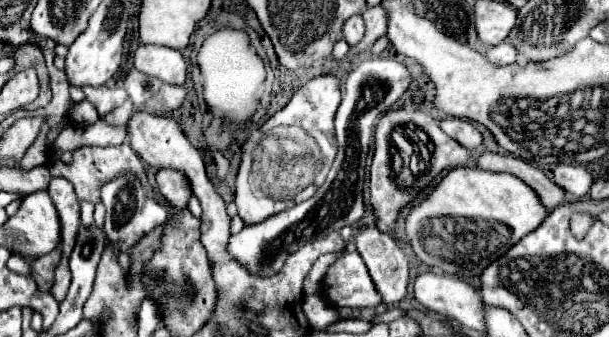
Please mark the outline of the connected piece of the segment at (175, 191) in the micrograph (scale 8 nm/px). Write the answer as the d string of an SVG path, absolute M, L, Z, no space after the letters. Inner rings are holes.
M161 168L157 172L157 186L165 202L175 206L175 210L185 210L189 198L193 196L187 176L183 176L183 172L175 172L175 168Z

